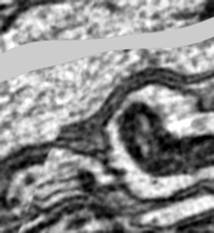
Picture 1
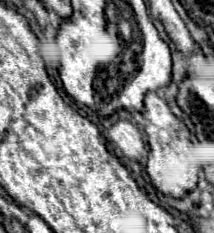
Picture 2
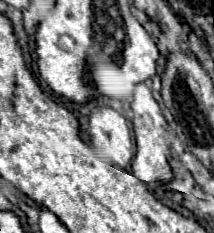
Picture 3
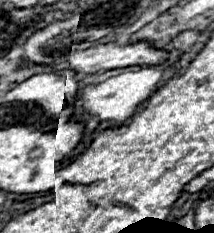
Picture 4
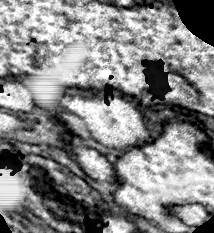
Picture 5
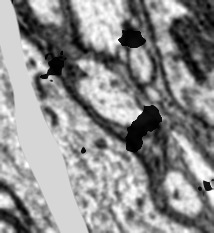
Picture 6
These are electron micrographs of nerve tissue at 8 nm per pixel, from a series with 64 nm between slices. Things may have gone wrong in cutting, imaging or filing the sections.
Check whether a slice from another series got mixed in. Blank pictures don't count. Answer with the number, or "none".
none

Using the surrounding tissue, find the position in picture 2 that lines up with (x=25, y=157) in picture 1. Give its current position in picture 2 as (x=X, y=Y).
(x=148, y=191)

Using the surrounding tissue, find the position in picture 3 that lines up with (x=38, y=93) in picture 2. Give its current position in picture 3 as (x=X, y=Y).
(x=25, y=95)

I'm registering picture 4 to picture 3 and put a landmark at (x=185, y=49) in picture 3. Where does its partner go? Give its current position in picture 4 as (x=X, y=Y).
(x=44, y=38)

